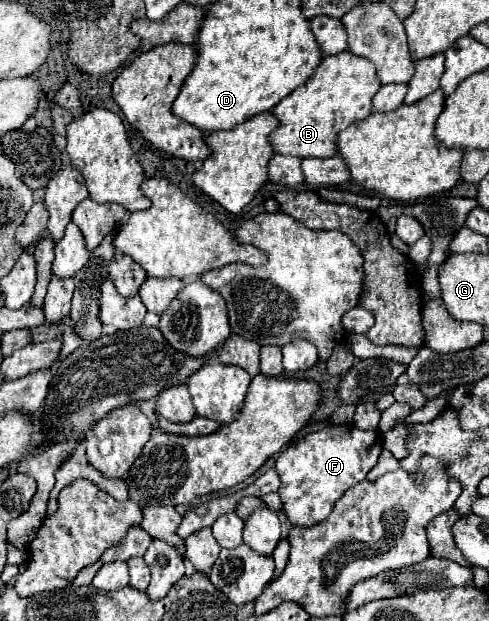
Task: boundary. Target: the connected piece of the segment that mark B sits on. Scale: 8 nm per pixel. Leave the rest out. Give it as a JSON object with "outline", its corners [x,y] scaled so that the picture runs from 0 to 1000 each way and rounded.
{"outline":[[[695,84],[687,90],[663,90],[642,122],[609,138],[577,167],[560,171],[556,184],[573,193],[573,203],[552,216],[564,248],[589,248],[609,254],[679,254],[691,248],[687,222],[691,216],[761,184],[761,158],[781,132],[769,122],[765,103],[757,97],[724,90],[716,84]]]}

